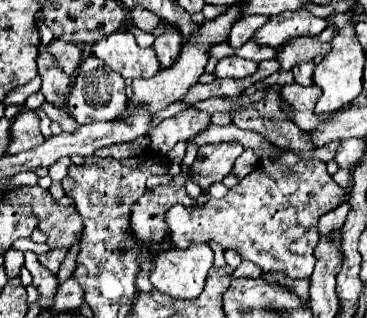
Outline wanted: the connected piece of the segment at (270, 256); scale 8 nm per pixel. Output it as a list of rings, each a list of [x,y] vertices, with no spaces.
[[[284,153],[278,159],[264,159],[248,177],[244,177],[236,187],[228,191],[224,199],[208,199],[206,205],[190,211],[182,205],[170,207],[166,223],[170,225],[170,243],[178,249],[186,249],[194,243],[216,241],[224,249],[234,247],[242,259],[256,263],[262,271],[284,271],[292,279],[310,277],[316,265],[314,247],[320,239],[318,219],[344,203],[344,189],[334,183],[326,173],[326,163],[322,161],[304,161],[294,153]]]

